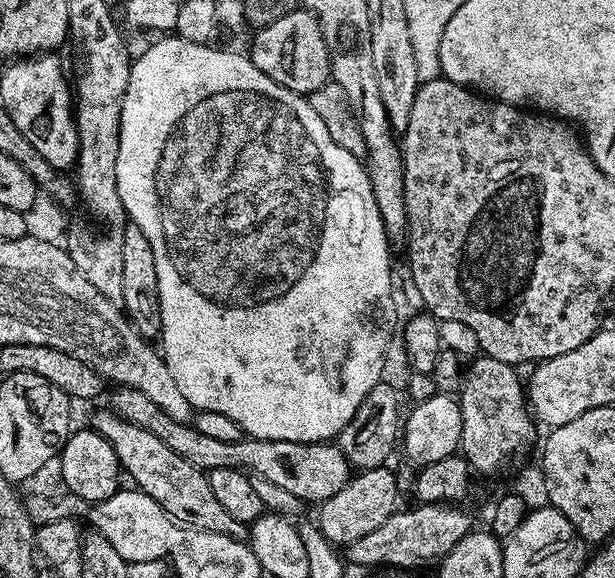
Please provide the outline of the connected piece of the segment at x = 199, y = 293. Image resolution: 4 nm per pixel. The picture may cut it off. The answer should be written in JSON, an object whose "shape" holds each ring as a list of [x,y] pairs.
{"shape":[[[166,34],[155,44],[150,44],[142,53],[133,57],[128,78],[128,90],[124,94],[122,103],[122,117],[120,118],[120,150],[116,154],[116,186],[120,190],[120,202],[124,202],[124,210],[127,217],[140,230],[144,230],[144,238],[152,246],[152,255],[156,258],[156,282],[158,283],[158,297],[160,298],[160,355],[166,361],[172,379],[176,386],[180,386],[180,394],[188,398],[188,402],[198,412],[219,412],[224,418],[232,418],[247,437],[264,440],[283,440],[284,442],[314,444],[322,441],[333,441],[339,433],[348,426],[352,414],[360,410],[360,402],[382,379],[382,367],[386,364],[386,347],[390,344],[390,335],[395,335],[394,319],[398,312],[394,309],[394,280],[390,277],[390,251],[392,246],[386,239],[384,224],[380,218],[380,210],[376,206],[376,200],[372,194],[370,179],[366,173],[363,161],[354,157],[348,150],[341,149],[336,142],[332,142],[332,134],[324,127],[324,122],[312,110],[309,99],[305,95],[288,90],[280,86],[268,74],[264,74],[254,63],[249,55],[238,52],[225,52],[222,46],[197,44],[188,42],[183,36]]]}

